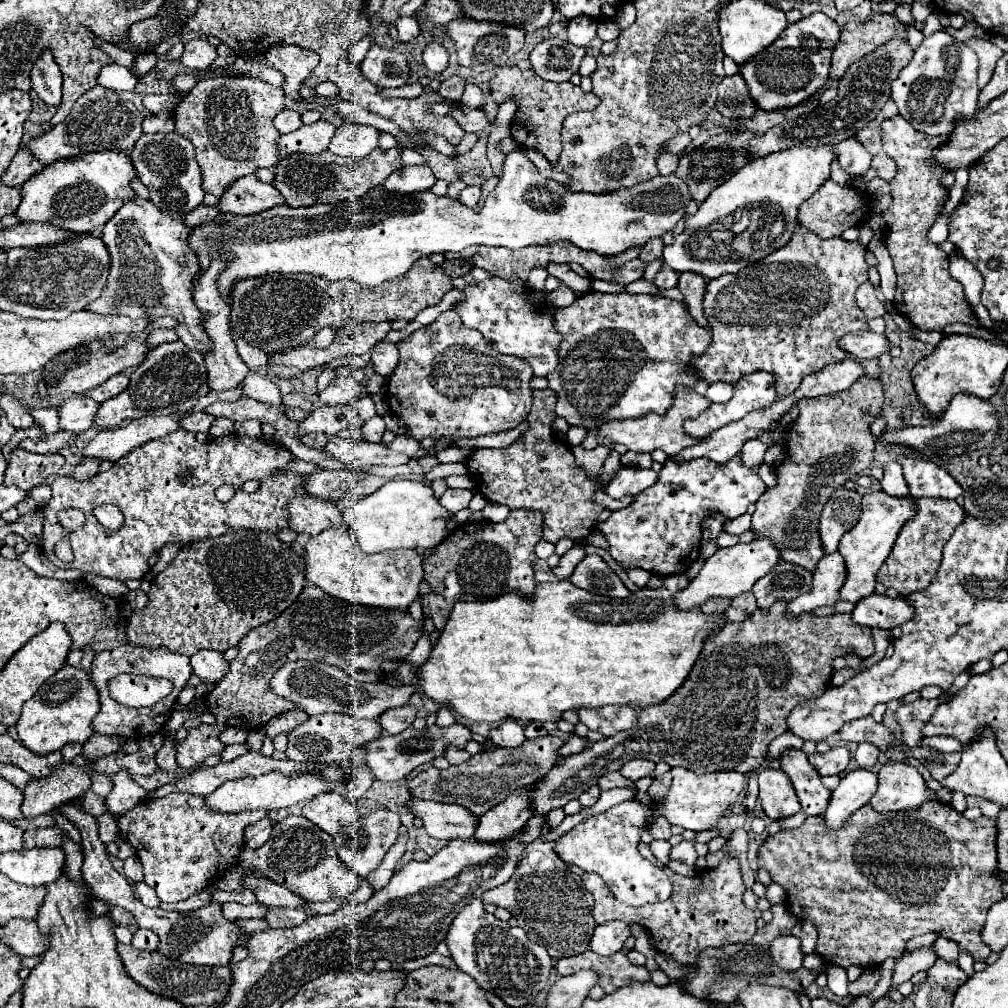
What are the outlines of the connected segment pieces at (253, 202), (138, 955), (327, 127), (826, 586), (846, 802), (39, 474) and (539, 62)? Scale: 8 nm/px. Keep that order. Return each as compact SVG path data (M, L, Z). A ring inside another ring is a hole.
M245 176L231 184L219 202L223 212L243 216L259 214L281 204L285 204L285 200L277 192L277 188L271 184L263 184L255 176Z
M131 944L117 946L117 952L121 956L121 962L125 966L125 972L143 988L147 988L153 994L177 1000L183 1006L195 1006L195 1004L209 1004L215 1006L231 986L231 970L221 966L191 966L181 964L177 960L169 960L161 956L157 950L135 950Z
M317 120L311 126L303 126L297 132L289 132L283 134L281 138L277 138L277 148L279 148L279 160L283 160L285 156L293 154L293 152L305 152L305 154L319 154L323 150L327 150L329 140L333 136L333 132L337 130L337 126L325 122L325 120Z
M839 552L827 554L819 560L813 574L813 590L789 602L787 614L799 616L821 606L833 606L839 600L839 590L845 584L845 560Z
M865 768L851 770L841 784L833 790L831 802L827 806L825 816L825 826L831 830L837 830L845 824L845 820L865 806L871 796L877 792L877 774Z
M19 446L11 452L9 468L5 470L5 486L19 486L23 490L31 490L39 486L49 474L55 474L63 464L61 454L33 454L27 450L19 450Z
M549 38L535 46L529 60L533 70L543 80L565 82L579 70L583 56L585 56L585 48L579 48L575 44L557 38Z

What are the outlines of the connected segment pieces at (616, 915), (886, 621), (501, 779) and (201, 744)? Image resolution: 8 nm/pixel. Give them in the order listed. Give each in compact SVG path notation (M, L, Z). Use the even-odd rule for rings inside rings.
M725 856L717 868L709 872L701 872L693 878L675 874L669 870L669 878L673 882L673 894L669 900L659 904L649 904L641 908L633 908L627 904L621 904L613 898L613 892L603 884L601 876L597 874L583 874L585 888L595 898L593 918L597 924L605 924L611 920L623 920L627 924L641 924L653 940L653 946L657 952L669 954L673 960L681 964L693 964L693 960L699 956L705 948L719 948L727 944L737 944L749 940L755 932L755 914L753 910L747 910L741 902L741 896L745 892L745 884L741 880L741 868L739 860Z
M871 594L861 600L853 610L853 622L857 620L857 624L861 626L885 630L893 630L895 626L905 624L913 616L915 612L911 604L907 604L907 598L889 598L885 594Z
M545 736L545 738L525 740L519 748L493 748L489 752L483 750L465 764L451 766L447 770L439 770L431 766L415 774L407 782L407 790L415 798L457 804L467 808L475 816L483 816L483 812L503 802L513 790L529 786L533 784L533 780L539 780L541 776L545 776L545 772L549 772L549 768L553 768L561 760L557 752L561 746L563 746L563 740Z
M307 584L299 594L297 602L289 606L277 620L255 628L245 636L245 640L239 642L239 654L231 660L229 674L216 683L215 690L208 694L204 701L208 711L217 718L217 722L199 724L197 728L191 728L187 732L187 738L183 742L175 740L177 764L183 770L193 770L207 756L221 754L225 746L219 742L217 734L227 726L255 730L259 726L265 726L271 718L287 710L293 710L293 704L289 700L275 696L269 688L273 674L285 662L321 660L327 664L341 666L349 676L363 674L361 678L365 678L367 672L367 682L377 682L379 676L377 672L373 672L373 668L377 668L377 650L381 662L385 660L385 656L393 656L393 660L403 660L415 648L419 636L421 622L413 620L409 612L349 604L347 600L337 600L325 594L321 588Z

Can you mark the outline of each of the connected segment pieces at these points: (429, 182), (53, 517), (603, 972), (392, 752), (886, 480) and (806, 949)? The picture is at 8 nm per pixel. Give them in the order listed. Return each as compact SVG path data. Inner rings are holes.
M405 166L393 172L393 176L385 180L383 188L389 194L415 194L415 192L431 190L433 184L435 184L435 176L429 166Z
M183 428L171 432L169 436L161 438L161 440L151 440L149 444L143 444L141 448L135 448L133 452L129 452L129 456L123 456L119 462L115 462L111 466L111 470L95 474L93 478L85 480L85 482L77 482L69 476L57 478L51 488L53 488L53 496L49 500L47 506L43 506L45 510L45 526L43 526L43 554L57 566L57 568L77 568L85 574L99 574L99 576L107 576L113 580L133 580L133 578L143 578L147 574L147 560L151 554L159 554L163 550L163 546L167 542L175 542L185 548L197 540L205 540L205 538L215 538L227 532L235 532L239 528L253 528L259 532L277 532L287 528L287 504L291 498L297 496L305 496L305 474L295 474L295 472L279 472L273 474L275 470L285 468L289 462L293 460L293 454L285 448L281 448L275 442L267 442L261 438L249 438L249 436L237 436L237 434L229 434L229 436L219 436L213 438L213 442L197 442L195 434L185 432ZM181 474L191 474L189 480L181 480ZM247 480L257 480L259 488L253 494L247 494L243 490L243 484ZM221 484L231 484L235 488L235 496L229 502L219 502L215 498L215 488ZM99 504L115 504L123 516L123 528L119 530L109 530L105 526L101 526L97 522L97 518L93 516L93 508ZM65 508L77 508L85 514L85 524L71 532L65 534L65 528L61 528L59 520L57 520L57 512L65 510ZM59 540L71 540L73 542L73 562L63 562L55 556L53 546Z
M587 950L583 954L561 958L557 962L559 976L569 976L577 970L595 970L599 978L599 986L605 992L615 992L621 986L627 986L631 982L649 982L651 974L643 966L633 966L625 952L617 952L613 956L599 956L593 950Z
M455 722L447 728L439 728L435 724L435 726L427 726L423 730L415 730L413 726L409 726L407 730L403 730L397 736L381 736L381 738L365 744L367 766L371 768L371 772L375 774L377 780L389 780L389 782L391 780L401 780L407 774L411 774L417 766L433 762L435 758L443 756L447 748L463 750L469 740L473 740L473 732L459 722Z
M887 462L883 466L883 478L879 480L879 484L881 490L889 496L909 496L909 488L905 486L905 478L897 462Z
M801 922L797 928L791 930L793 936L797 936L801 940L801 950L803 954L811 954L815 950L815 942L817 942L817 930L811 922Z

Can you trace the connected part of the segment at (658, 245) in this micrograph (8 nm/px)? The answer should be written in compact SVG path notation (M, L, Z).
M653 238L653 240L649 240L649 242L641 248L639 260L643 260L645 264L649 264L649 262L661 258L661 254L663 254L663 240L661 240L661 238Z

